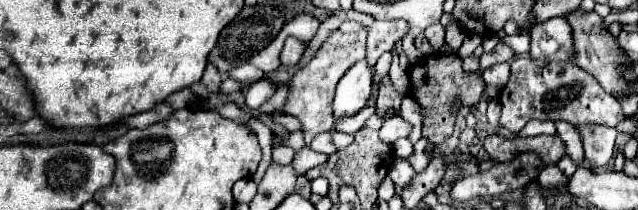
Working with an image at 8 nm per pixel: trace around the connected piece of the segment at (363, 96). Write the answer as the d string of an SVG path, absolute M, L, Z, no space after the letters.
M364 58L358 64L352 64L346 76L342 76L342 80L338 82L334 96L334 116L344 118L358 112L370 98L372 90L370 86L372 86L372 66Z

